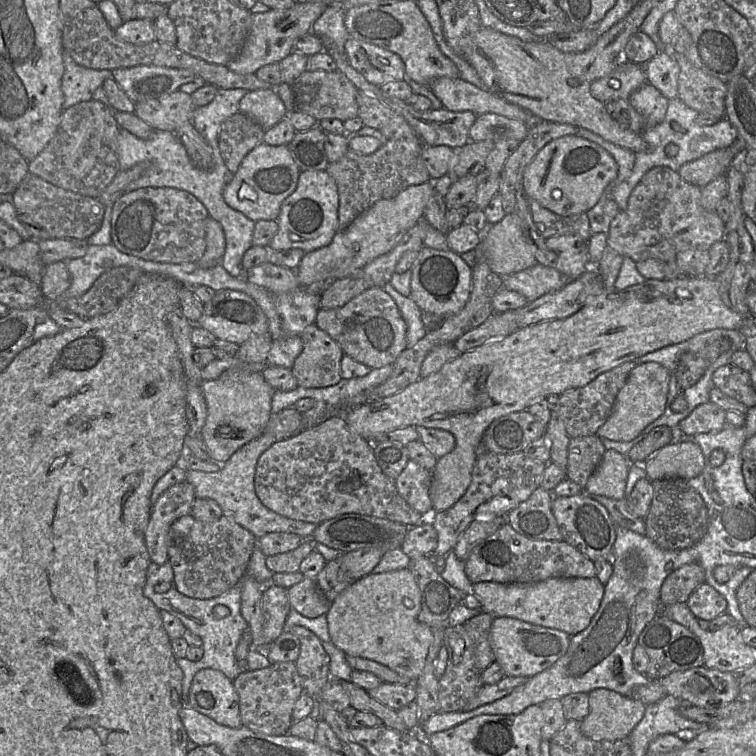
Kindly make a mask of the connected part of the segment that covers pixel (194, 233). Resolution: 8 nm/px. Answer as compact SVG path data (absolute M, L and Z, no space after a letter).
M146 187L123 193L112 205L111 212L111 244L120 252L141 258L145 261L169 264L197 263L203 256L206 248L205 222L209 216L205 206L191 193L170 187Z

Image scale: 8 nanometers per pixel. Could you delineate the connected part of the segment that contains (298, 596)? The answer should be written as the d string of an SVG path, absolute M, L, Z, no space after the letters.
M315 579L303 581L287 589L291 608L307 618L326 615L331 602L318 589Z

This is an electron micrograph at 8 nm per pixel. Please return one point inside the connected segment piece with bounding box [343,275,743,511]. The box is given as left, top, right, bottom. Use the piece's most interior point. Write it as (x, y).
(541, 361)

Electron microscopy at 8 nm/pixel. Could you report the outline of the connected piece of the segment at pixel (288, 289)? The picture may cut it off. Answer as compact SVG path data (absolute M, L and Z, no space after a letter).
M265 262L244 271L243 277L273 294L284 336L300 336L307 326L315 323L321 308L321 294L310 293L307 291L307 286L300 286L294 270Z

